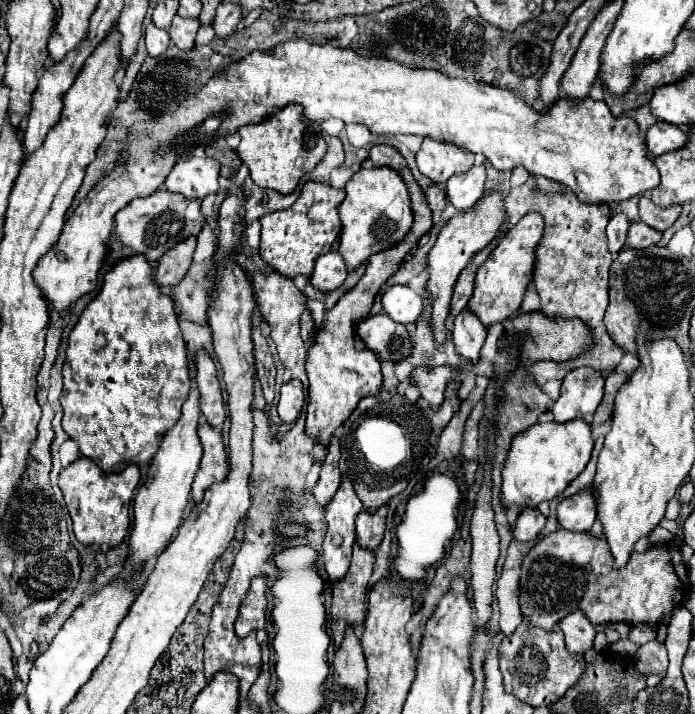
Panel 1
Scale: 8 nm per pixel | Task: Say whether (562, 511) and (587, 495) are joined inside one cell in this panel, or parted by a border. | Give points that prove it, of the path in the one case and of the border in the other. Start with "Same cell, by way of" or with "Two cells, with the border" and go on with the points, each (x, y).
Same cell, by way of (578, 511)

